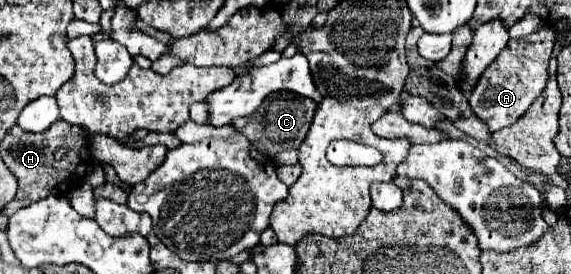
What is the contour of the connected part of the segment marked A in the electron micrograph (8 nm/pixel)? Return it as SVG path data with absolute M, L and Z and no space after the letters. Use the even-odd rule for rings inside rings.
M549 26L525 38L513 38L499 52L499 56L487 66L487 70L479 76L479 82L471 90L469 98L471 98L471 108L479 118L487 122L489 130L495 132L505 126L511 126L543 92L547 84L547 64L549 64L553 46L555 46L555 34Z

